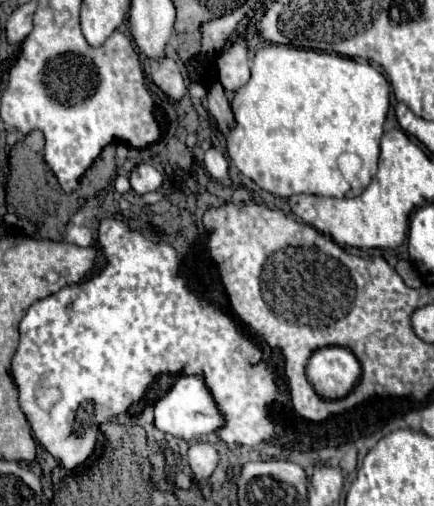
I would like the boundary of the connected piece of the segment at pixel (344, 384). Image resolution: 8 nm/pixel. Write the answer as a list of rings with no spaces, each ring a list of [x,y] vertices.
[[[322,347],[310,357],[306,377],[324,399],[340,399],[356,385],[360,363],[346,347]]]

